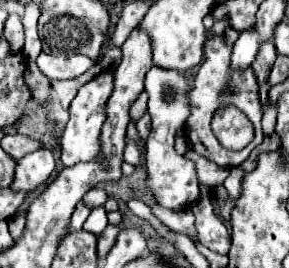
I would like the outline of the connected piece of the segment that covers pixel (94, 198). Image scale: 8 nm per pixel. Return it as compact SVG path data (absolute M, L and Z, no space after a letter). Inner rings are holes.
M93 189L93 191L89 191L87 195L85 195L85 199L83 199L83 203L87 205L87 207L91 207L91 209L95 209L95 207L101 207L103 203L107 201L107 193L103 191L103 189Z

